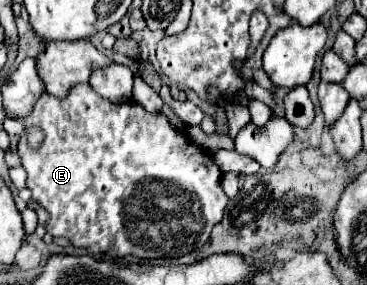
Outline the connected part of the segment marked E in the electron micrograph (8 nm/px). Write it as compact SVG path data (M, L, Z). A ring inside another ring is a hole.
M77 84L69 92L69 96L63 98L63 100L59 100L59 98L45 92L37 100L37 104L35 104L35 108L31 112L31 118L25 120L25 126L27 128L37 126L45 134L39 148L31 148L27 144L27 138L23 136L21 142L19 142L19 156L21 156L23 168L27 172L27 188L33 192L33 200L37 200L51 216L47 226L45 226L51 236L63 236L63 238L71 240L73 246L77 246L77 248L97 246L99 252L109 256L109 258L123 258L127 254L137 256L137 258L147 258L147 260L151 260L151 258L179 258L179 256L185 256L185 254L189 254L193 250L199 250L207 242L207 238L211 234L211 228L215 224L219 224L221 218L223 218L223 210L225 210L229 198L225 196L225 192L221 188L221 170L213 162L211 154L207 154L201 146L193 144L183 132L177 132L173 126L169 126L167 118L161 112L151 114L151 112L143 110L137 102L113 104L113 102L101 98L97 92L93 92L89 84Z

